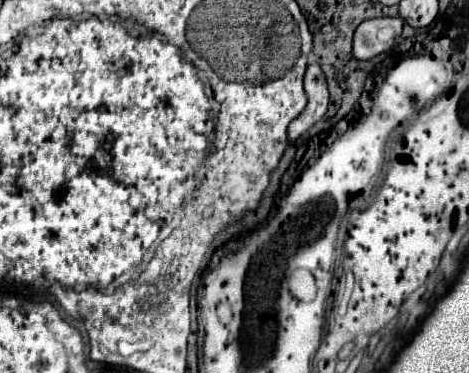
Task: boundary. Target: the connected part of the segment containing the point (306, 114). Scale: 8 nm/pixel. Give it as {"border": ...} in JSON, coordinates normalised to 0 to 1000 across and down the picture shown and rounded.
{"border":[[[678,169],[657,174],[652,206],[648,206],[648,244],[657,255],[657,282],[640,303],[640,314],[631,314],[614,335],[614,383],[631,378],[674,324],[682,324],[699,298],[699,233],[695,233],[695,212],[691,212],[691,196],[682,190]]]}

